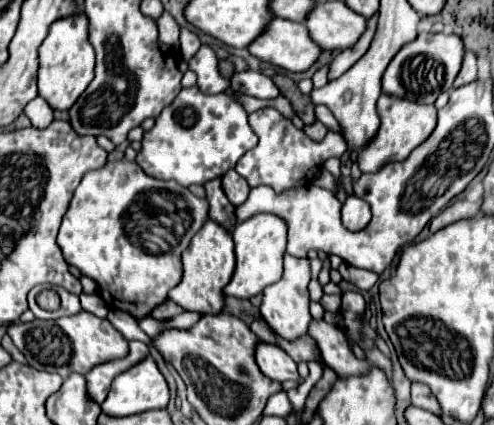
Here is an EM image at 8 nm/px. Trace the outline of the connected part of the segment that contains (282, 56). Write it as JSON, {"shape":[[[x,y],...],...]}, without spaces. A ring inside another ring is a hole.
{"shape":[[[274,17],[268,27],[246,47],[260,61],[274,63],[288,71],[306,71],[320,55],[320,47],[310,39],[302,23]]]}

